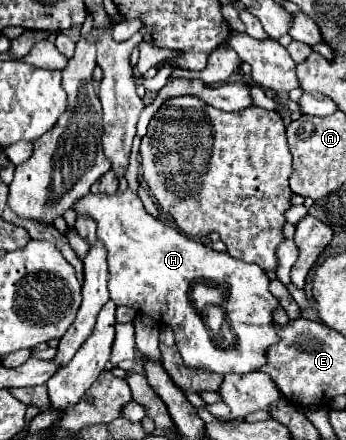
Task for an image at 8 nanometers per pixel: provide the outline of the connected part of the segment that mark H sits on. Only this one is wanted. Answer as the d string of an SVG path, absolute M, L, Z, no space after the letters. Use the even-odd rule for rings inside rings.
M131 189L111 195L89 193L75 203L75 211L95 219L97 237L109 251L109 293L113 303L133 307L159 325L169 325L175 331L177 347L187 367L209 369L219 375L245 375L265 365L265 349L277 343L273 311L279 303L271 295L269 277L259 265L213 251L175 227L161 223L145 211L141 199ZM207 281L227 289L223 299L225 323L219 335L209 331L205 319L195 311L189 299L191 289Z

